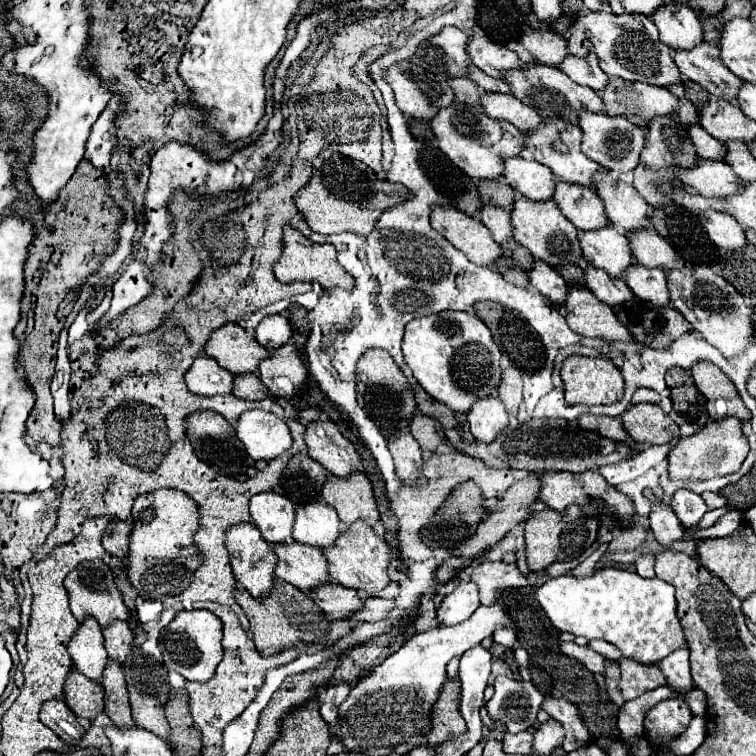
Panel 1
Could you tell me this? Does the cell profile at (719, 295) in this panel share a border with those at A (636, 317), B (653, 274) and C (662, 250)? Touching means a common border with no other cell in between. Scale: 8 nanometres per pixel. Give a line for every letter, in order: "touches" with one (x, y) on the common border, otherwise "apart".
A: touches (681, 314)
B: touches (667, 287)
C: touches (674, 268)

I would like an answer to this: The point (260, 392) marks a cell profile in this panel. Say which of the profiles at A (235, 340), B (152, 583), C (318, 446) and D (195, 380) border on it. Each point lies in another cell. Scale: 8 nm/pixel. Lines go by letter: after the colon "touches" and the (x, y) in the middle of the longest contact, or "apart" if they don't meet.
A: touches (245, 372)
B: apart
C: apart
D: touches (231, 383)

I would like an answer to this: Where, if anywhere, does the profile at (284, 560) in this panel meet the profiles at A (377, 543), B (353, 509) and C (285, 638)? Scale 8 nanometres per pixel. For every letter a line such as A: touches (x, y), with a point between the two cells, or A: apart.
A: touches (326, 563)
B: apart
C: touches (291, 583)

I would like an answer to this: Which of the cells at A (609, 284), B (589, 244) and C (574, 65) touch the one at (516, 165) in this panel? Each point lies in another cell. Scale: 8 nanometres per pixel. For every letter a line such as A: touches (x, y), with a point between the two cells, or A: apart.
A: apart
B: apart
C: apart

